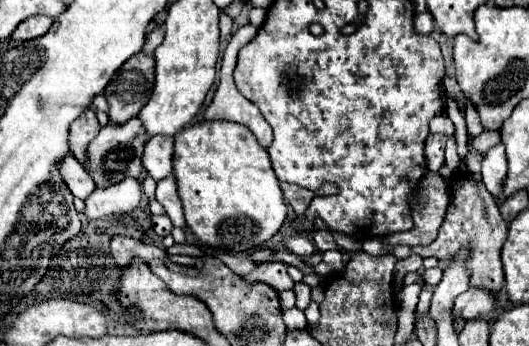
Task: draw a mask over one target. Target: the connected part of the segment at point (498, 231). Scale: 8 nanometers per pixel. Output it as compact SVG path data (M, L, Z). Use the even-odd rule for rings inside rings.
M455 174L453 182L451 182L451 202L449 202L449 210L445 216L445 222L439 230L439 236L433 244L429 246L390 246L382 242L378 238L372 238L363 242L363 251L373 255L393 254L397 260L407 258L407 256L435 256L437 260L445 260L449 262L449 258L453 258L453 254L457 254L457 250L461 246L473 246L473 258L469 260L469 272L471 272L471 286L477 286L481 290L489 290L491 294L499 294L503 290L503 266L501 266L501 248L507 240L507 224L503 222L497 202L493 202L493 196L485 190L485 186L481 182L473 182L469 178L465 178L463 174Z

